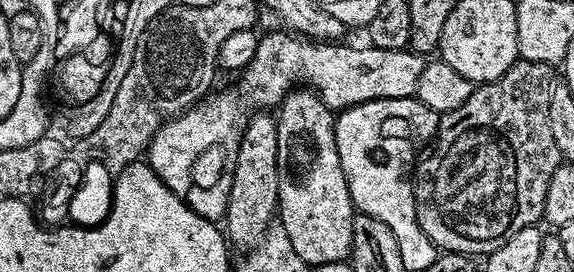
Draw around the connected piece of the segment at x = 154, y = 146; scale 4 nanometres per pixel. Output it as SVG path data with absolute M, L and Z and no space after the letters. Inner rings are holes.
M214 94L204 97L178 118L170 118L151 137L145 161L173 193L180 195L191 210L197 212L197 216L218 223L227 212L230 173L235 168L235 151L243 139L248 115L239 114L229 95Z

